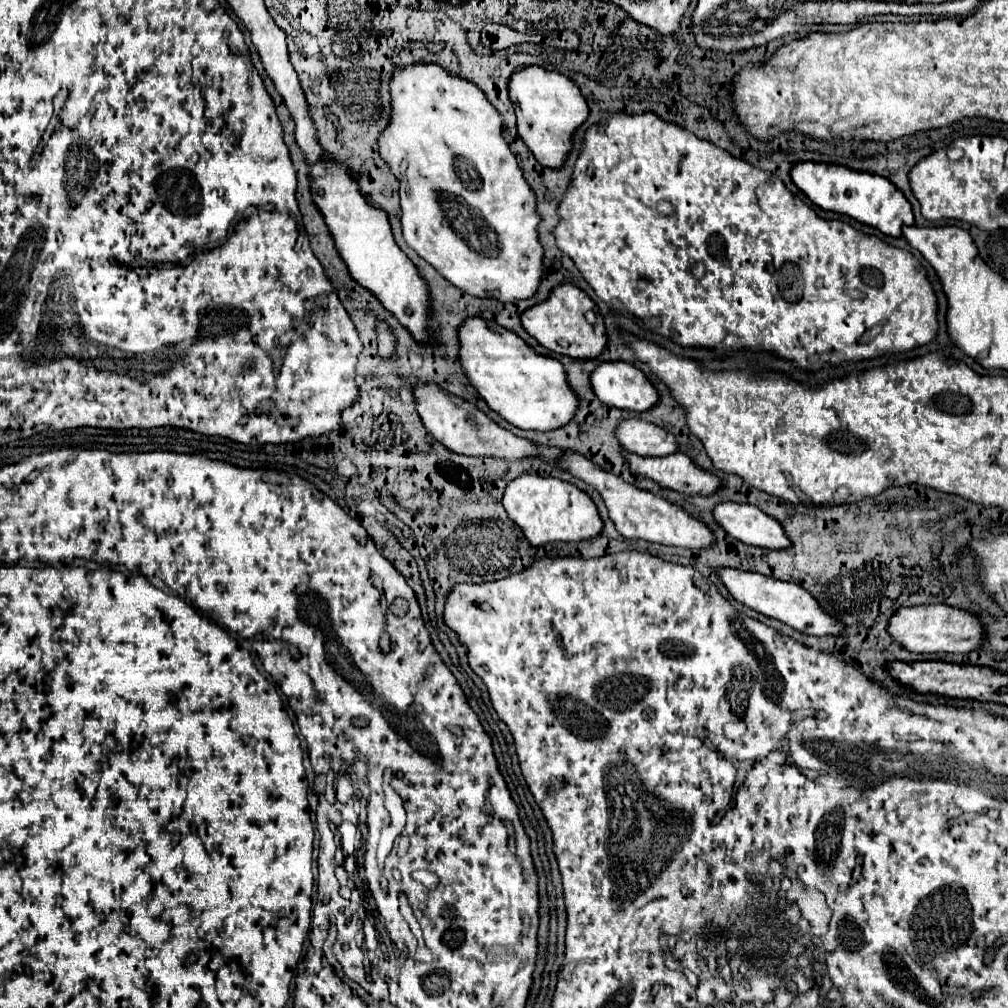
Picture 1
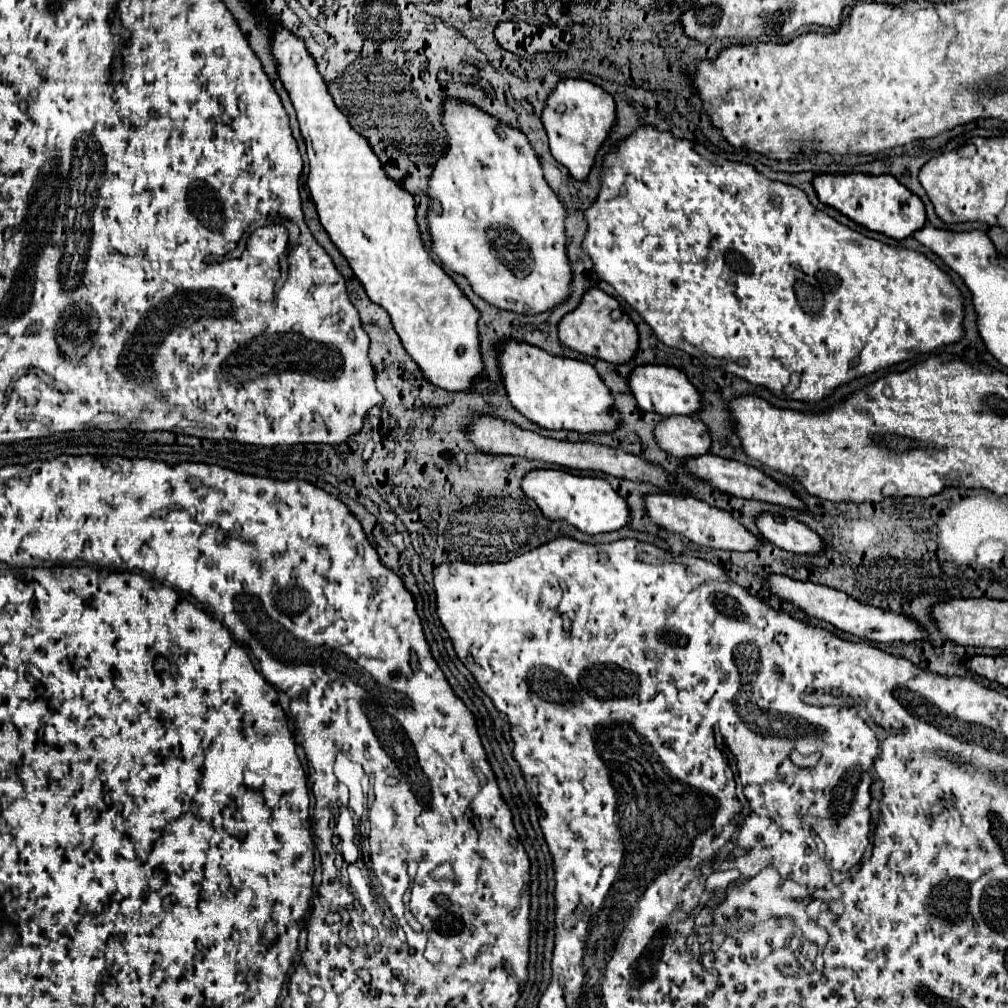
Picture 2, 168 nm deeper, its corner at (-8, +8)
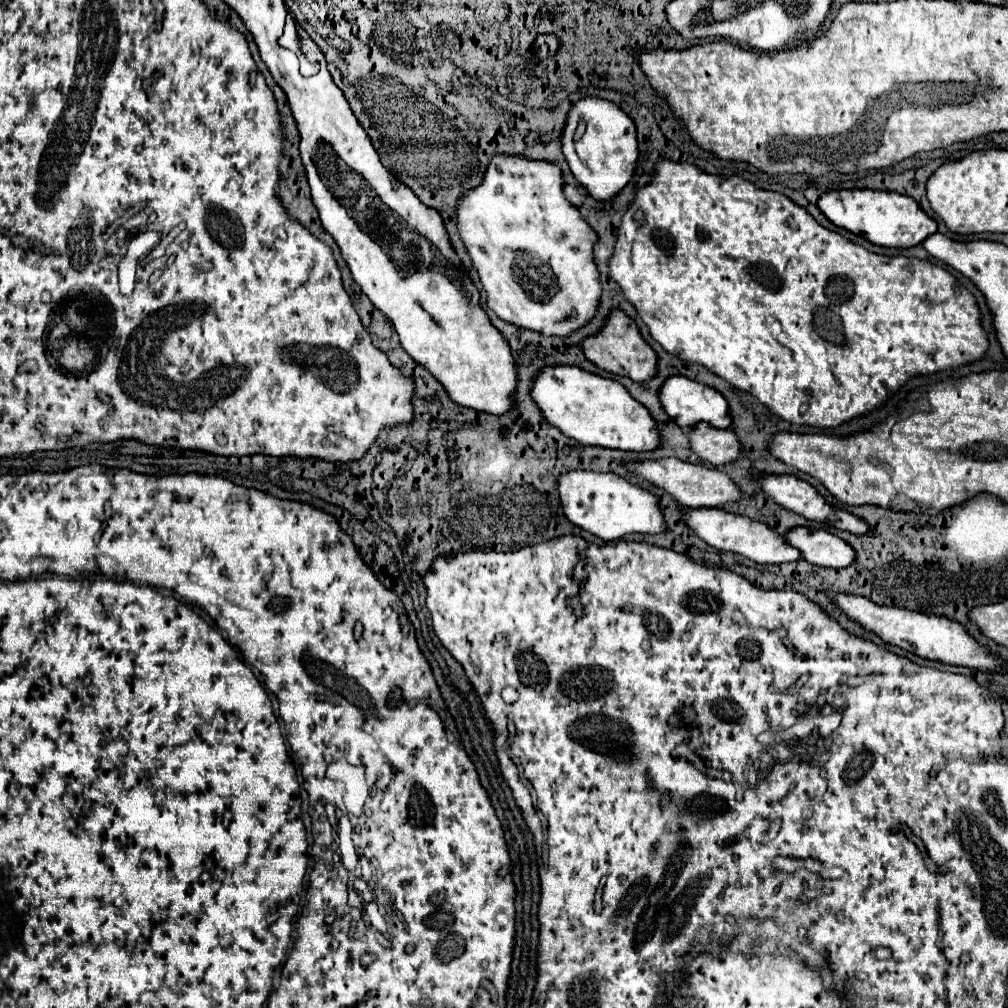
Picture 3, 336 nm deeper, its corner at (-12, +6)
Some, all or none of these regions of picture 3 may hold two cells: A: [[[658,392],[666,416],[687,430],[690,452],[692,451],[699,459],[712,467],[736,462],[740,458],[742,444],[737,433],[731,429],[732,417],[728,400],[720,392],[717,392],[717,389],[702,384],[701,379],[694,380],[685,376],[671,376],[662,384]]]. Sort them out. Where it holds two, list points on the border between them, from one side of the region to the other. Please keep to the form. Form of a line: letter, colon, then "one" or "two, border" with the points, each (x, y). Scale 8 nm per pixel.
A: two, border (730, 427), (717, 428), (706, 422), (699, 422), (687, 430)

